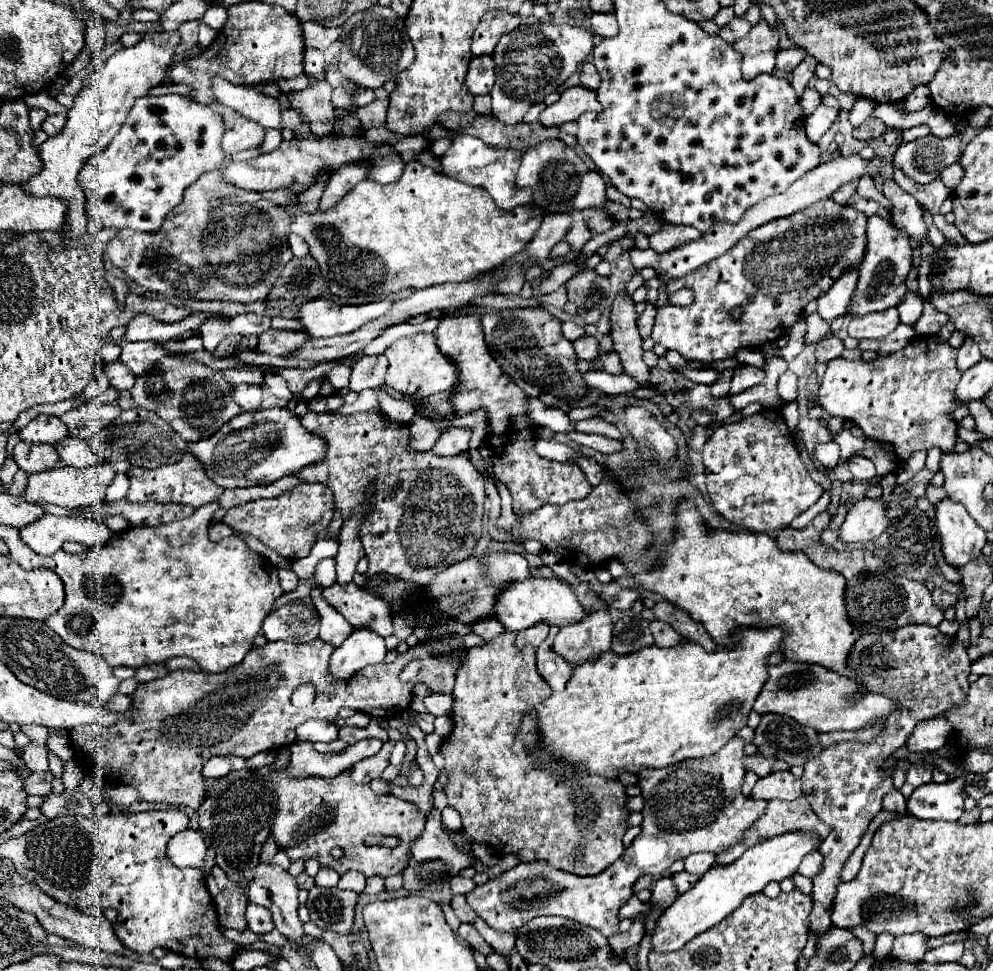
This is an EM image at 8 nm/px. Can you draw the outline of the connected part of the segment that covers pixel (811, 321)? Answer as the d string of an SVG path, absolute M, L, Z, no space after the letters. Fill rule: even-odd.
M810 314L806 318L806 336L804 336L806 344L822 340L828 332L830 332L830 324L826 320L822 320L818 314Z

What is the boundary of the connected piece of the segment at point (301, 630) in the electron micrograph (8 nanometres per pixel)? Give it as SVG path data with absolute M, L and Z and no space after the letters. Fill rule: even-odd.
M310 598L294 600L278 610L272 610L262 624L262 634L270 642L310 642L318 638L318 630L320 616Z

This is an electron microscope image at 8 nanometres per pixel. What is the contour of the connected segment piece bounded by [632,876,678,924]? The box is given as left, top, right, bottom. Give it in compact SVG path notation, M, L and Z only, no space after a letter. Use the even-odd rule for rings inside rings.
M662 876L660 880L656 880L654 888L652 888L652 898L650 898L650 904L654 904L654 908L646 914L634 914L632 920L636 922L642 922L646 924L648 920L658 920L662 916L662 912L678 898L678 890L676 890L676 884L672 880L672 876Z

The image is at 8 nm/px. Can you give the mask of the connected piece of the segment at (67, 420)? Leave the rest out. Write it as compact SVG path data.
M84 404L78 410L70 410L60 416L60 420L68 428L68 436L76 436L82 440L88 440L92 434L96 434L102 426L110 424L118 414L122 412L120 406L96 406L96 404Z

